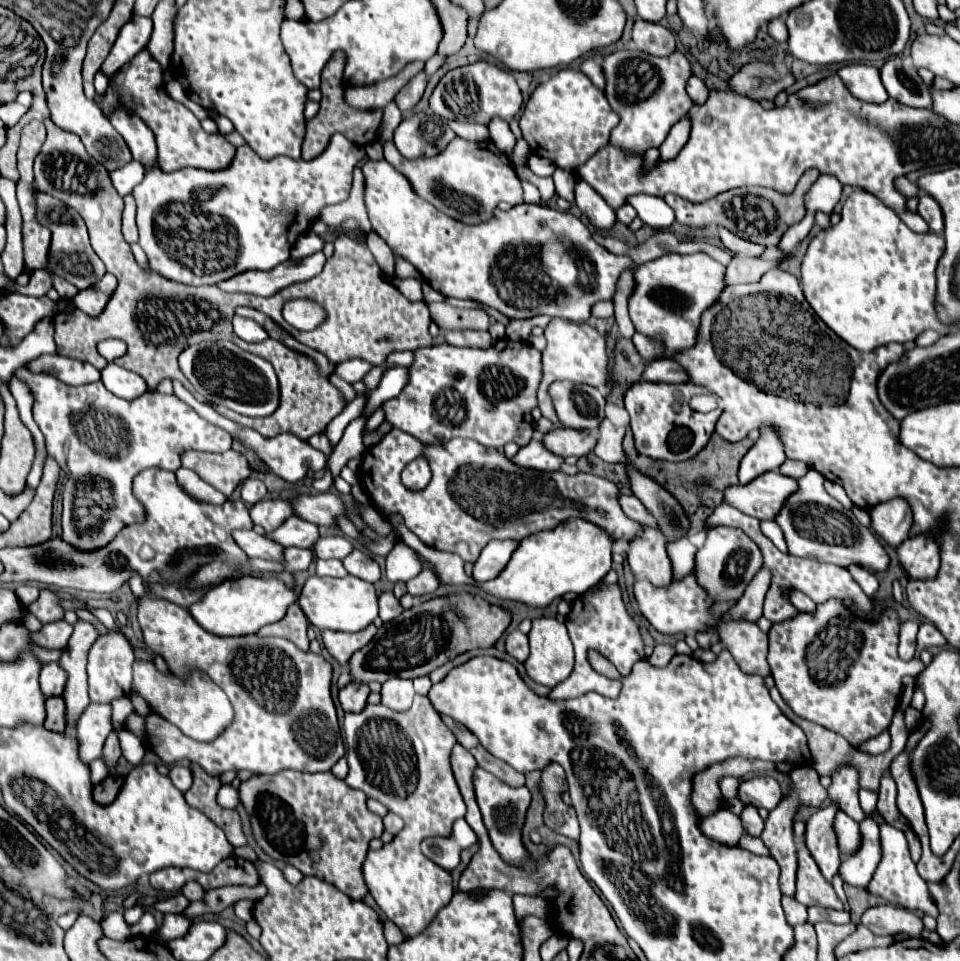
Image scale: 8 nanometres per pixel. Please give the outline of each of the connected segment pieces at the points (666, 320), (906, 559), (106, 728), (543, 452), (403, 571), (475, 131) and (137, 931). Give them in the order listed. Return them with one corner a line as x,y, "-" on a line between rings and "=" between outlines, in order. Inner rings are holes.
704,253
664,255
636,269
638,289
630,297
630,317
636,331
664,343
664,359
696,345
702,311
714,305
724,291
726,267
=
934,531
908,537
900,547
900,563
908,571
910,579
930,579
936,577
940,567
940,547
=
90,703
82,713
82,719
78,719
78,741
84,763
90,763
102,755
102,745
110,731
112,731
112,707
=
532,439
526,447
522,447
512,461
518,461
518,465
526,465
528,469
542,469
542,471
558,471
562,465
562,457
548,451
542,443
542,439
=
396,543
394,549
386,557
386,577
388,581
408,581
416,577
422,571
422,563
414,549
410,549
406,543
=
448,121
448,125
450,125
450,129
458,135
458,137
462,137
462,139
466,139
466,141
486,141
488,139
488,129
484,127
484,125
472,125
472,123
456,123
456,121
=
144,913
142,919
140,919
136,925
130,927
130,931
132,931
132,935
152,935
152,931
154,931
156,927
158,927
158,925
156,925
154,915
152,915
152,913

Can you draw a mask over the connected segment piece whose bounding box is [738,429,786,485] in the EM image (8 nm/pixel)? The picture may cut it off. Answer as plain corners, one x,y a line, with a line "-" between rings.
760,429
760,439
750,447
750,451
742,457
740,469
738,469
738,481
740,485
750,483
758,475
766,471
776,471
786,455
782,453
782,441
778,441
778,435
774,429

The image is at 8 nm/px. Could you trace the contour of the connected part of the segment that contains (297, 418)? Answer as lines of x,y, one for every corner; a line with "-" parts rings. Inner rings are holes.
248,343
248,351
262,355
266,361
272,363
272,367
276,369
276,375
280,379
282,399
280,399
280,407
276,409
276,413
272,413
270,417
260,417
260,419
244,417
240,413
224,409
224,417
232,419
234,423
256,429
264,437
276,437
282,431
286,431
286,433
300,435
302,439
308,439
316,433
324,433
328,423
338,413
342,413
342,409
346,407
344,395
334,385
330,385
328,379
324,379
324,375
318,371
316,363
312,363
310,357
288,349
284,343

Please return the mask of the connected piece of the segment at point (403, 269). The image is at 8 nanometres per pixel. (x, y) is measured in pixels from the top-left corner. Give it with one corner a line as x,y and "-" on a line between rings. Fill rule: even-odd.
396,255
396,259
398,259
396,277
414,277
414,279
418,279
418,273
414,273
416,271
414,265
410,265
408,261
402,261
402,257
398,257
398,255

